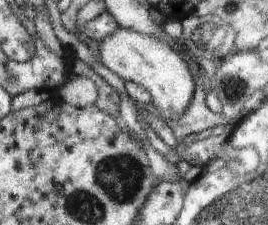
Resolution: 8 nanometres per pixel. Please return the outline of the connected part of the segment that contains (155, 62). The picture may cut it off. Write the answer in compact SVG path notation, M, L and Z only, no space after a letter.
M119 26L99 41L99 61L115 75L147 89L165 121L182 116L193 97L196 84L185 59L163 39Z

